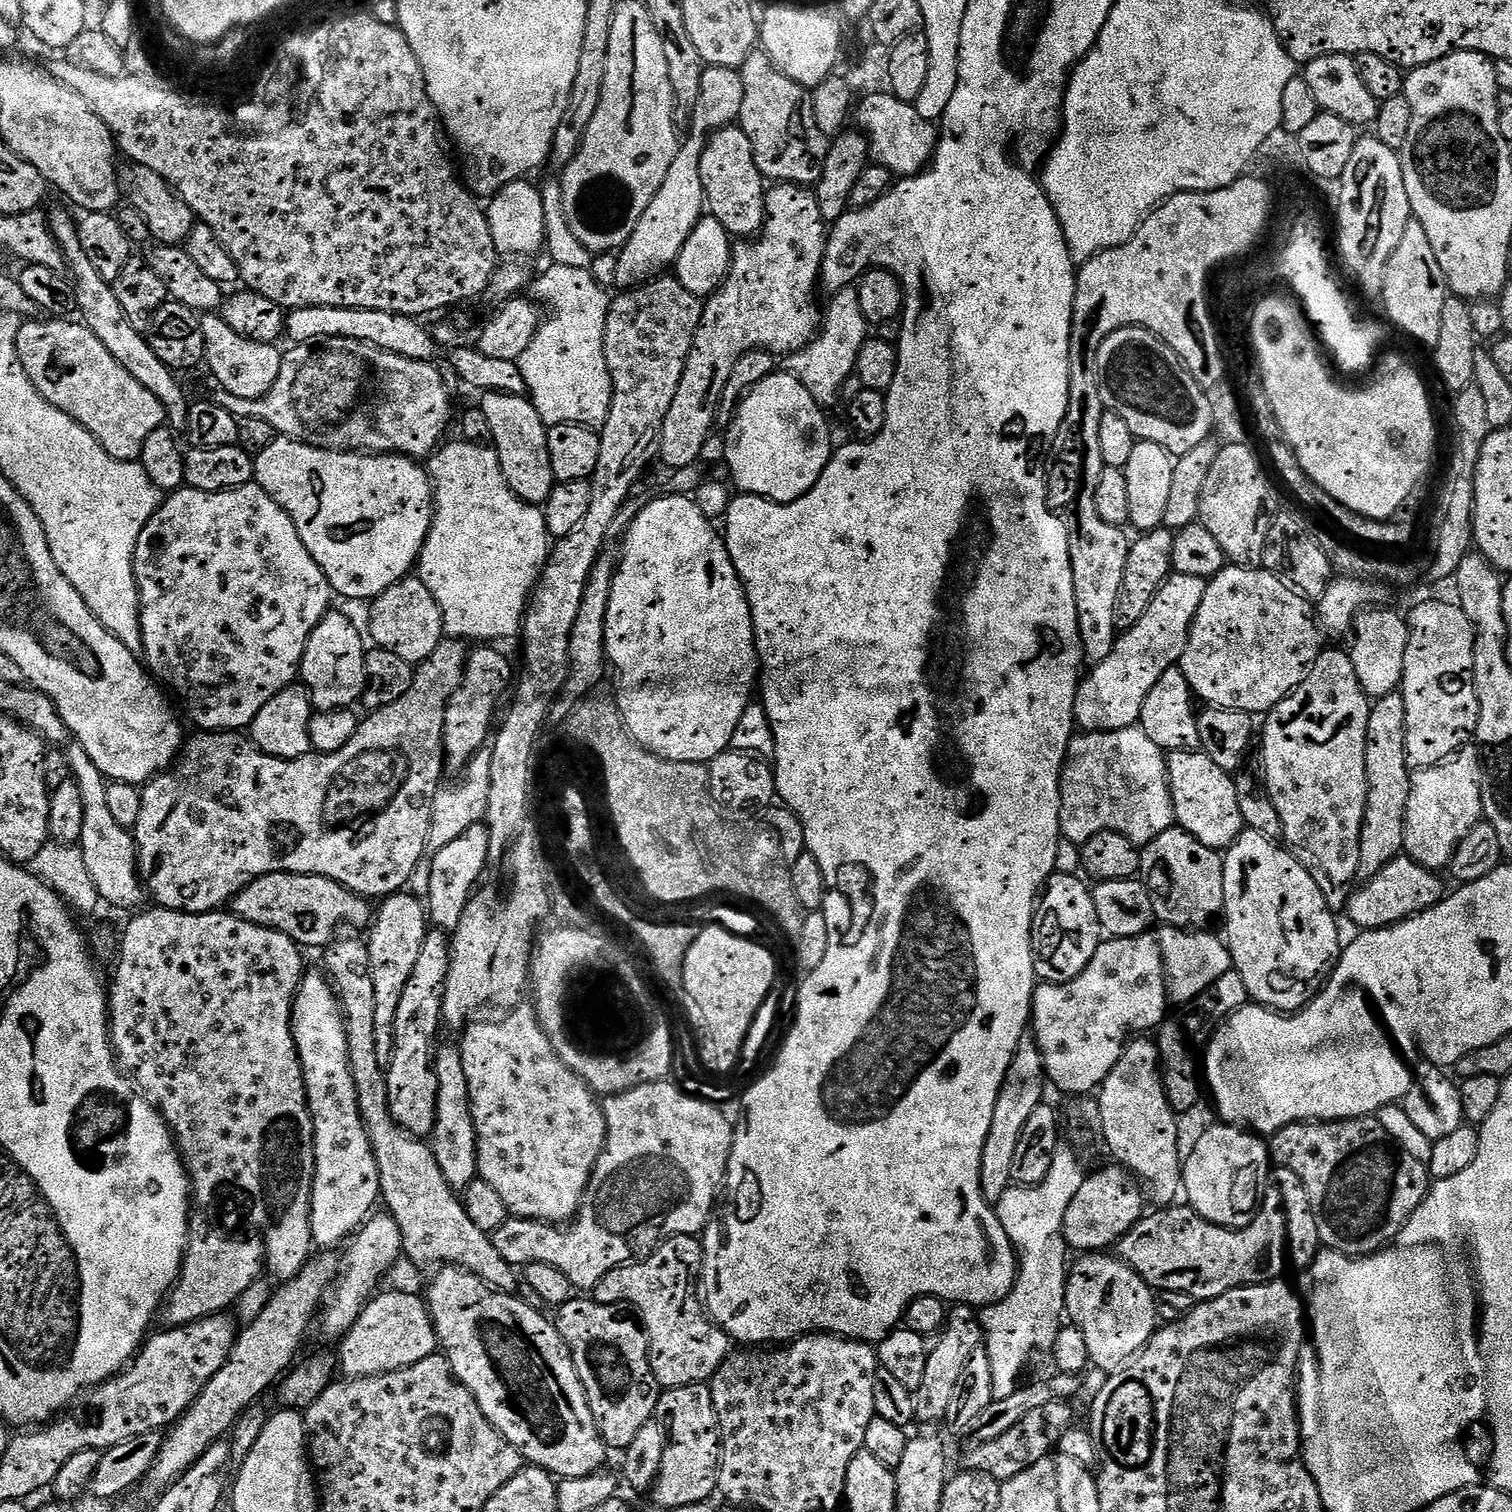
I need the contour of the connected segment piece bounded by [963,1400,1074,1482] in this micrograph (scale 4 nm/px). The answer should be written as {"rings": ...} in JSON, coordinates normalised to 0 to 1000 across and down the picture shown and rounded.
{"rings":[[[701,926],[689,932],[681,933],[677,938],[660,951],[644,954],[644,958],[638,963],[637,970],[641,974],[653,974],[657,978],[663,980],[676,975],[687,966],[694,965],[703,947],[710,944],[709,930],[707,927]]]}

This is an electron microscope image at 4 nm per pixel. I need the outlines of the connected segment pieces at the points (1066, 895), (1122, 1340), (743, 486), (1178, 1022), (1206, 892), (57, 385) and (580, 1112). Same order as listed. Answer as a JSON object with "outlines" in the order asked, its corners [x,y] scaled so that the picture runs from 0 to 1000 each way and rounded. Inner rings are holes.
{"outlines":[[[[696,577],[689,588],[685,599],[685,605],[683,607],[683,636],[686,646],[694,651],[704,651],[710,648],[720,638],[729,624],[729,614],[726,610],[726,602],[724,602],[722,587],[714,583],[714,579]]],[[[732,827],[720,828],[712,830],[711,833],[712,837],[710,835],[706,839],[704,866],[706,872],[716,880],[716,885],[718,885],[720,900],[726,902],[730,909],[735,909],[755,894],[759,886],[766,880],[766,857],[740,830]]],[[[514,245],[504,250],[487,269],[487,274],[481,281],[481,289],[479,291],[479,304],[481,306],[483,319],[489,322],[490,326],[503,328],[513,333],[522,333],[530,329],[544,316],[544,311],[549,306],[552,298],[550,286],[548,284],[546,271],[539,267],[533,255],[519,245]]],[[[815,642],[808,644],[808,647],[806,647],[806,649],[801,651],[797,656],[792,657],[786,664],[778,666],[767,678],[766,681],[767,710],[770,712],[771,726],[774,729],[776,735],[782,737],[782,735],[787,735],[793,729],[794,722],[795,725],[795,714],[792,711],[792,696],[798,691],[802,683],[815,670],[823,666],[826,661],[824,649],[821,649],[821,644]]],[[[776,546],[766,552],[754,564],[753,582],[761,591],[763,606],[768,612],[796,615],[810,604],[810,567],[805,562],[795,560],[782,548]]],[[[48,210],[26,211],[17,211],[11,222],[15,245],[17,245],[25,261],[51,278],[76,304],[92,305],[97,290],[109,282],[107,266],[91,250],[78,242],[75,234],[62,224],[55,213]]],[[[342,665],[335,670],[336,672],[334,675],[320,675],[318,677],[315,677],[315,676],[312,676],[306,681],[306,685],[307,686],[303,688],[304,692],[304,696],[306,697],[306,705],[308,708],[308,718],[311,718],[311,731],[312,732],[312,739],[313,739],[313,747],[315,748],[315,774],[317,780],[324,782],[324,784],[327,784],[327,787],[329,787],[329,790],[332,792],[332,795],[335,795],[337,802],[339,804],[345,804],[346,807],[358,807],[361,810],[367,810],[368,811],[372,810],[374,808],[378,806],[384,800],[384,796],[386,792],[386,788],[390,779],[392,778],[392,774],[394,773],[394,767],[397,765],[398,761],[399,760],[399,756],[401,755],[401,750],[402,749],[402,745],[401,745],[401,739],[399,739],[399,733],[398,732],[397,728],[396,727],[395,723],[392,722],[391,720],[389,719],[388,716],[385,713],[382,713],[382,710],[380,710],[380,708],[377,708],[368,700],[366,692],[362,688],[362,685],[360,683],[360,680],[357,677],[357,674],[354,672],[354,666],[349,665]]]]}

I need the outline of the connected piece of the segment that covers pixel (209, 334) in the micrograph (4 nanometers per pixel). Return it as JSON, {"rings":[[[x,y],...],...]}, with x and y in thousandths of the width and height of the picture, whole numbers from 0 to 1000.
{"rings":[[[146,208],[136,208],[132,215],[136,224],[136,243],[140,245],[141,250],[146,253],[145,256],[147,259],[155,261],[156,263],[170,265],[179,258],[179,255],[181,255],[181,253],[184,253],[184,245],[187,245],[188,237],[183,228],[160,224],[160,221],[153,218]]]}

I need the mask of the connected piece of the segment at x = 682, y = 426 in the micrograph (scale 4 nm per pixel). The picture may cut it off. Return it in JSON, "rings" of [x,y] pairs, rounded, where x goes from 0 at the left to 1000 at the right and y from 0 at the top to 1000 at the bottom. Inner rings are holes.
{"rings":[[[511,121],[507,125],[505,130],[507,134],[507,142],[508,145],[505,147],[505,151],[503,153],[502,156],[499,157],[493,158],[491,160],[487,161],[484,165],[484,173],[481,177],[481,183],[476,188],[476,190],[465,199],[466,207],[463,211],[462,218],[459,221],[459,226],[456,234],[454,237],[454,245],[451,245],[451,253],[448,253],[448,261],[446,261],[446,266],[443,266],[443,271],[440,273],[440,279],[438,279],[438,287],[435,294],[436,306],[439,306],[442,311],[456,308],[461,306],[466,299],[466,296],[468,294],[468,288],[471,286],[471,282],[475,280],[475,273],[476,271],[476,264],[479,260],[480,253],[483,253],[483,247],[485,245],[485,239],[488,239],[488,237],[491,237],[491,234],[493,234],[499,230],[507,230],[511,234],[523,234],[526,232],[531,231],[539,223],[543,217],[544,204],[540,202],[540,196],[537,192],[541,190],[542,188],[542,179],[544,179],[544,173],[546,168],[546,163],[548,162],[548,149],[544,144],[544,139],[541,139],[541,131],[539,126],[536,124],[530,122],[517,122]]]}

